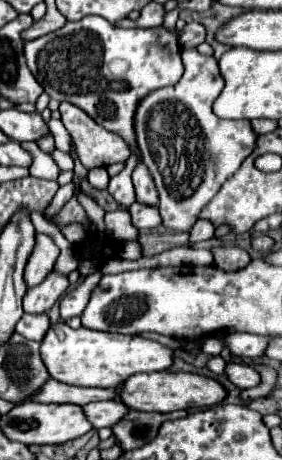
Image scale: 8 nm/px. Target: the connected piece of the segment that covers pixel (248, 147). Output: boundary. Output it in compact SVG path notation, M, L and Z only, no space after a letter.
M182 48L184 60L184 76L174 86L166 86L148 94L136 114L136 140L154 182L160 194L158 208L162 214L162 224L170 230L190 230L198 218L198 212L216 196L220 186L240 168L240 164L248 158L248 154L256 146L258 134L252 130L248 120L222 120L212 112L212 104L224 88L224 80L218 68L218 62L212 56L200 54L196 48Z

